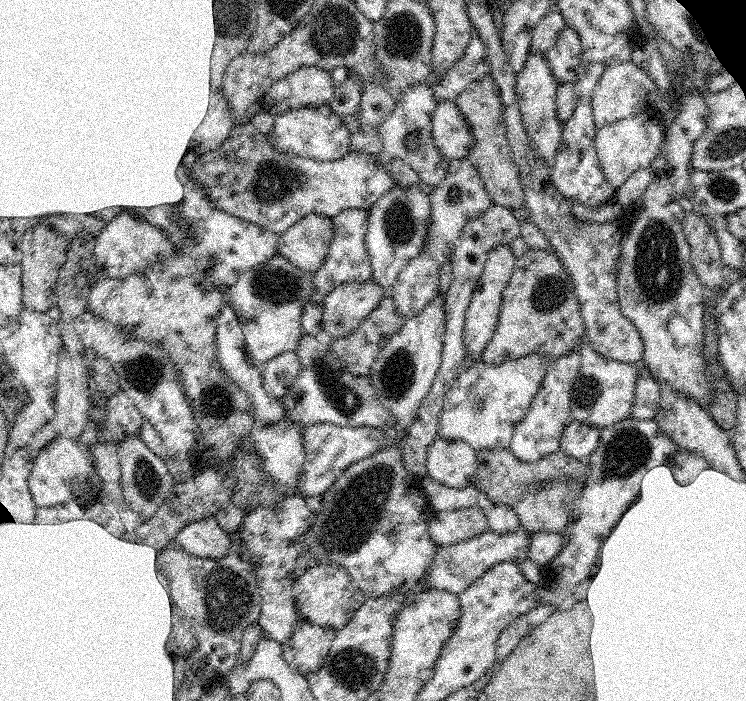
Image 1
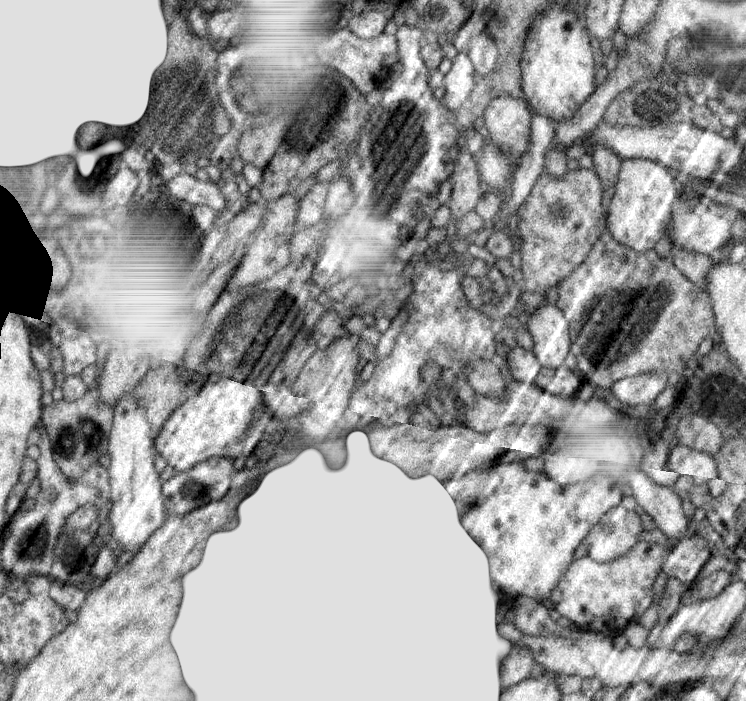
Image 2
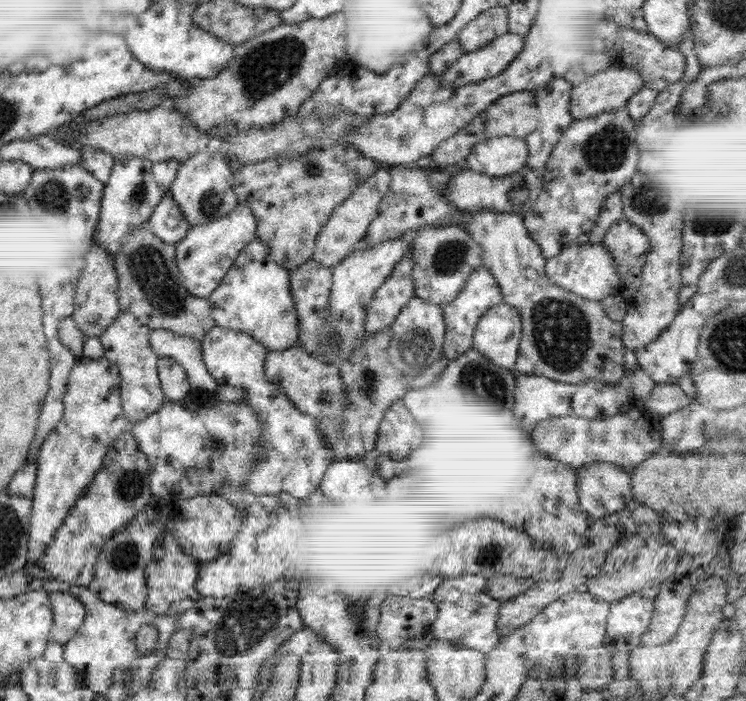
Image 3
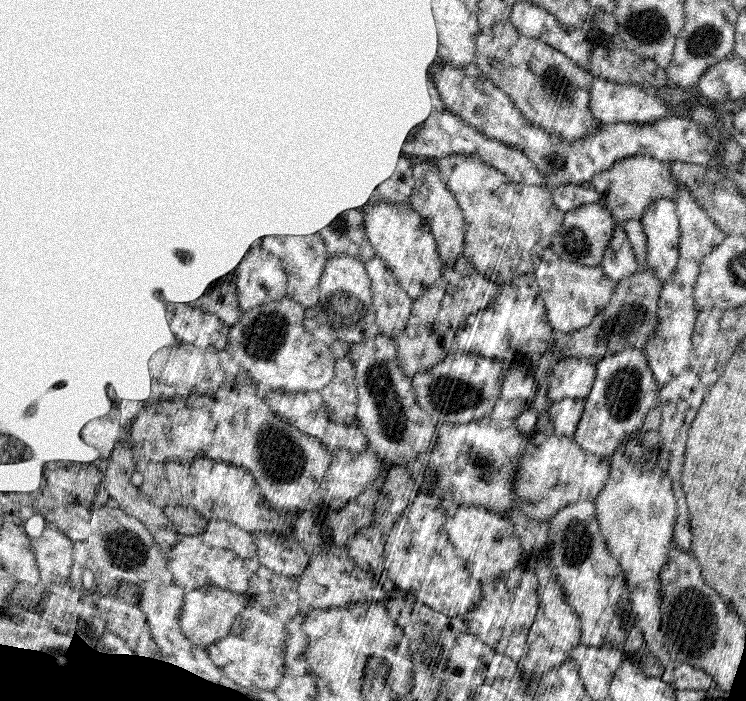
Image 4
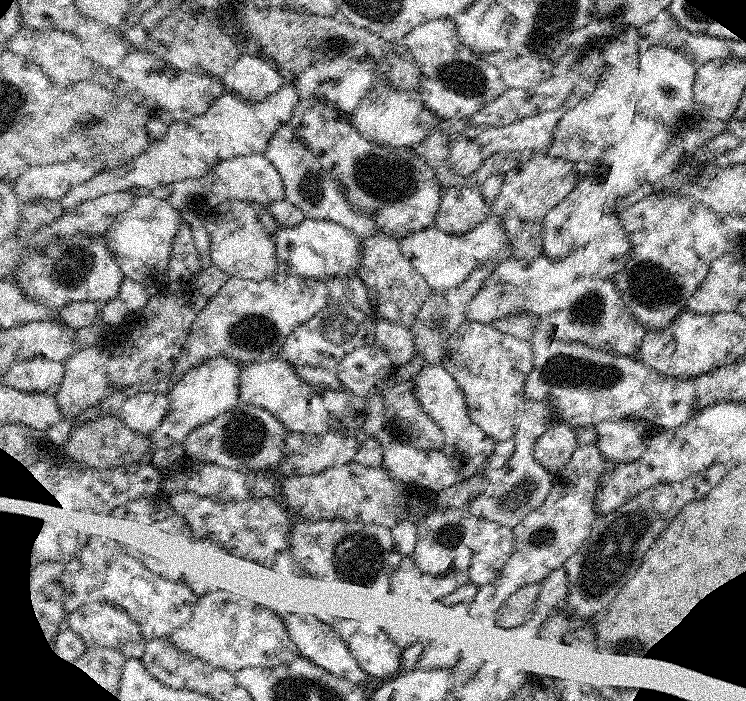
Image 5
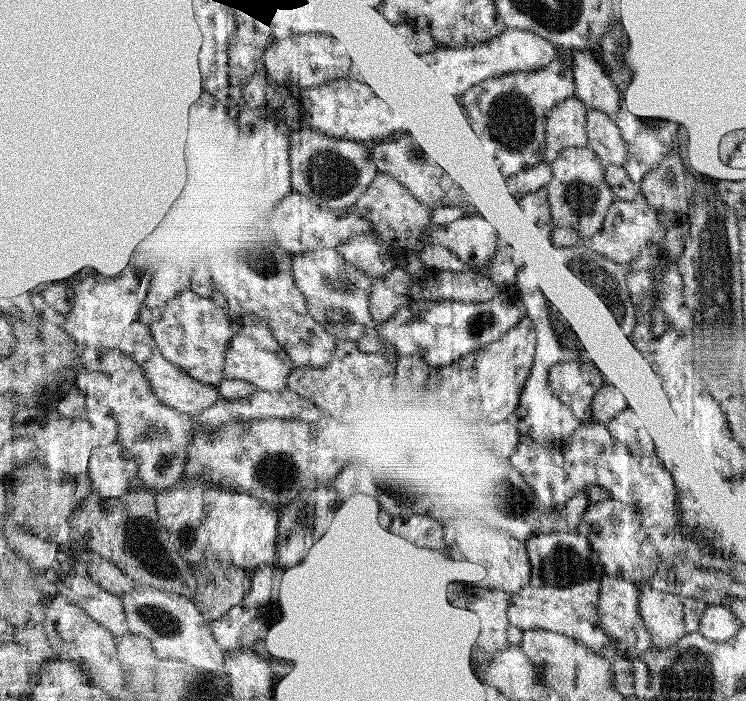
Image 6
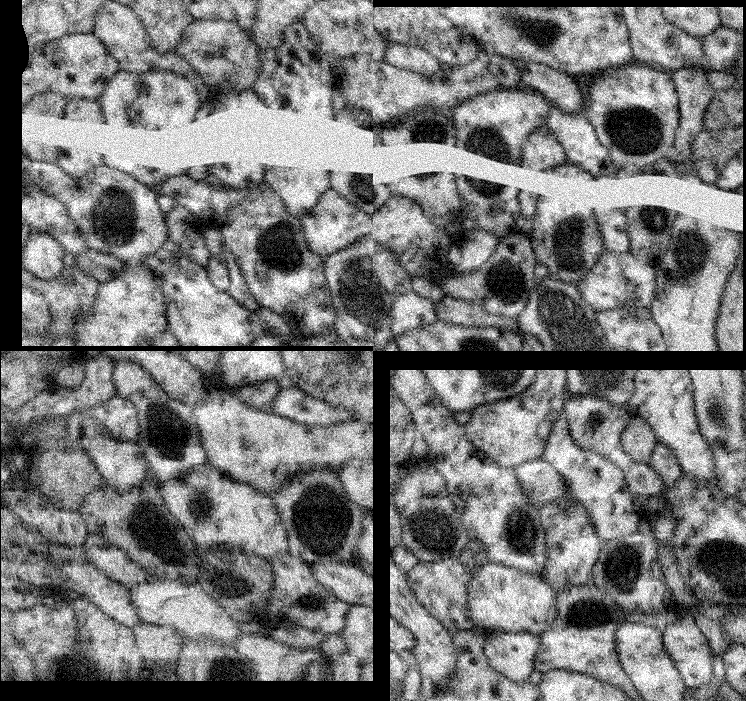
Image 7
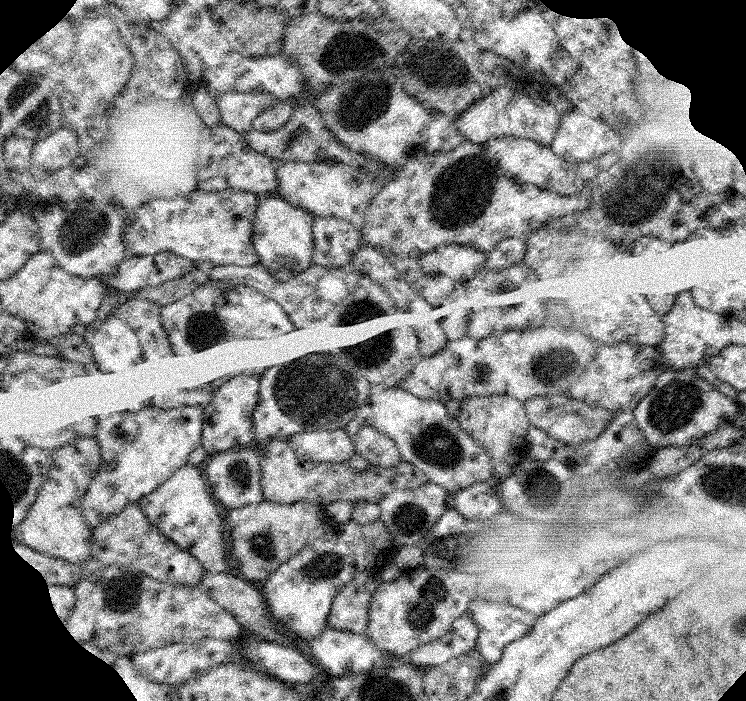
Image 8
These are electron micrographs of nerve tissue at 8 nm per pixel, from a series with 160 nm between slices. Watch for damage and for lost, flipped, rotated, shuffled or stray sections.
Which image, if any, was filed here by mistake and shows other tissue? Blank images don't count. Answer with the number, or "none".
2

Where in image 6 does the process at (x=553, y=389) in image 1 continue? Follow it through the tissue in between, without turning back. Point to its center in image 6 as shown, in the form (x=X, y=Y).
(x=632, y=225)

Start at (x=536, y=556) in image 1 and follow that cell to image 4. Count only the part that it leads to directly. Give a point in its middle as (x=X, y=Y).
(x=671, y=348)

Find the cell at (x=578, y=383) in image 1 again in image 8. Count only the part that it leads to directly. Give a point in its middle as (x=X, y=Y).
(x=417, y=609)

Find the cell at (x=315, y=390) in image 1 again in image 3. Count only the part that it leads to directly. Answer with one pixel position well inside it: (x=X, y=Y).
(x=314, y=388)

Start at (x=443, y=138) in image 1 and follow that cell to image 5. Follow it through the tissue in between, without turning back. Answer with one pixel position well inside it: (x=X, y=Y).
(x=147, y=412)

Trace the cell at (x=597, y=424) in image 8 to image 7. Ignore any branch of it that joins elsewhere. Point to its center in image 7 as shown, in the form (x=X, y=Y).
(x=544, y=484)

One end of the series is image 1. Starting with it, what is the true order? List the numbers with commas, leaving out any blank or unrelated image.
1, 3, 4, 5, 6, 7, 8

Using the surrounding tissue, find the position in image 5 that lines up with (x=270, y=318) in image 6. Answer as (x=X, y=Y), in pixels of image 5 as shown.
(x=288, y=293)

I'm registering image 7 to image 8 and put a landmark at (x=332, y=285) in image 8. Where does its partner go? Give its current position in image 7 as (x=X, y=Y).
(x=305, y=358)

